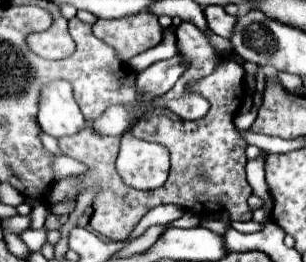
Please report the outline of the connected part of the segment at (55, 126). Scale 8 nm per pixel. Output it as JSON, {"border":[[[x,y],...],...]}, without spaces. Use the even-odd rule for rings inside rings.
{"border":[[[51,81],[39,99],[39,117],[37,117],[41,129],[59,139],[67,135],[79,133],[83,127],[87,127],[75,99],[71,93],[71,85],[67,81]]]}

